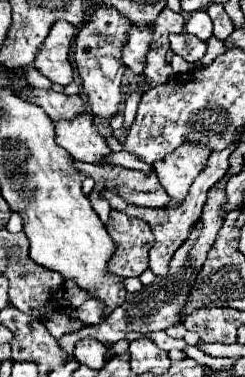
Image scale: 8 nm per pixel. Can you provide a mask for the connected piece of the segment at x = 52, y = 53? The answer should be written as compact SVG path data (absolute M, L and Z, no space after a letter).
M64 20L56 22L34 60L34 68L54 84L68 86L74 80L74 68L68 60L74 38L76 28L72 24Z

